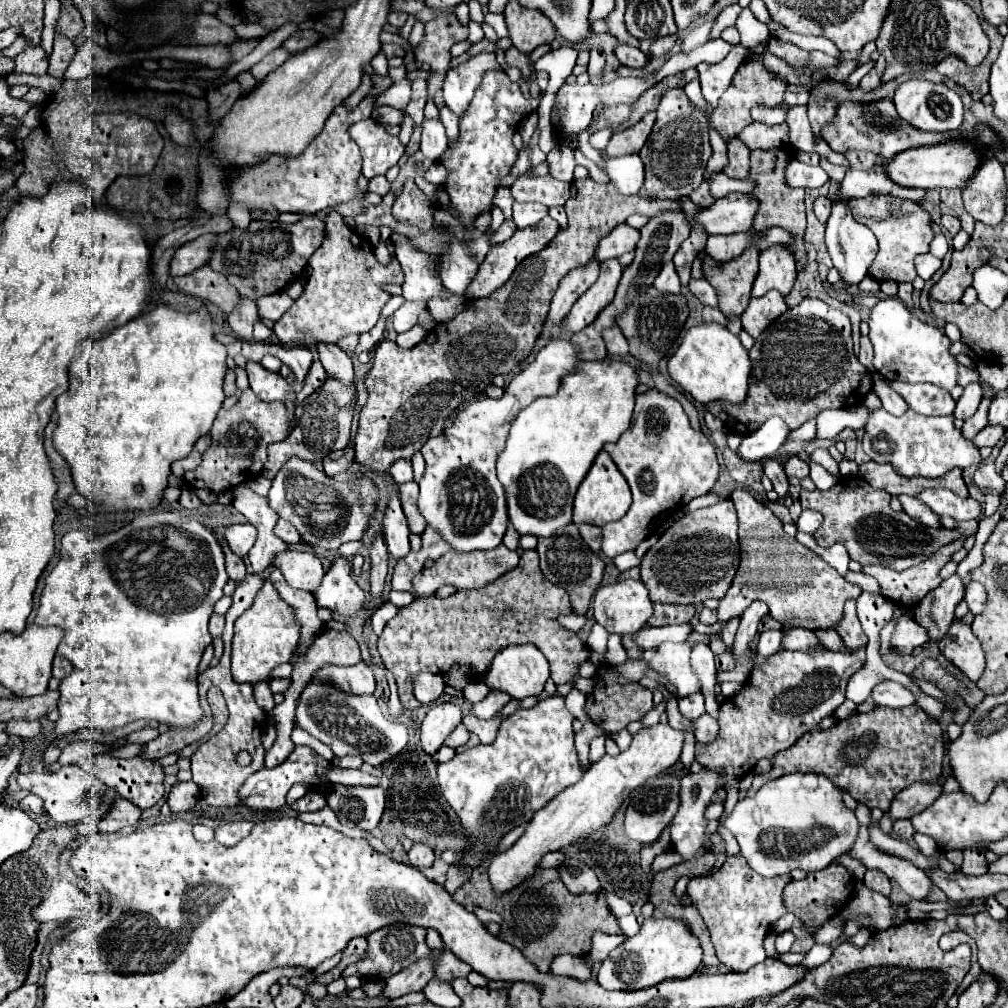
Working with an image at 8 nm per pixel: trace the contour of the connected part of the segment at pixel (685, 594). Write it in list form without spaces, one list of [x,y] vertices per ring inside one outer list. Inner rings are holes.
[[[731,499],[721,501],[711,507],[691,511],[677,519],[659,537],[659,541],[641,559],[641,581],[649,589],[649,599],[653,603],[673,603],[691,605],[703,603],[705,599],[723,599],[729,591],[735,571],[739,567],[739,541],[737,541],[737,513]]]

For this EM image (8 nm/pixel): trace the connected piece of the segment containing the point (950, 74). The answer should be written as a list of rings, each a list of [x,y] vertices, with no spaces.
[[[983,25],[983,31],[991,41],[991,51],[981,65],[969,67],[963,61],[957,61],[957,57],[947,57],[947,61],[941,61],[937,65],[937,71],[941,75],[945,75],[947,79],[965,87],[975,101],[981,101],[981,97],[985,93],[989,93],[989,71],[991,71],[991,65],[995,63],[1001,43],[1003,43],[1003,37],[999,35],[997,29],[993,29],[993,25]]]

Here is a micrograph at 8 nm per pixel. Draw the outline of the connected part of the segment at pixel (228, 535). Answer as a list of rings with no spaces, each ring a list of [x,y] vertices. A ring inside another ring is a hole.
[[[237,523],[237,525],[225,527],[225,539],[229,543],[229,549],[239,557],[247,557],[249,549],[255,543],[255,535],[257,535],[257,529],[253,529],[253,525],[249,523]]]

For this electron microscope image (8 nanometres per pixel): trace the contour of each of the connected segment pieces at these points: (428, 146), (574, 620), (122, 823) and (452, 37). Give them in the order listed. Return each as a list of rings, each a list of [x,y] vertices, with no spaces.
[[[425,119],[421,129],[421,153],[431,161],[439,161],[441,153],[445,153],[449,145],[443,123],[439,119]]]
[[[569,613],[569,615],[561,615],[561,617],[559,617],[559,623],[561,623],[565,629],[573,631],[573,633],[579,633],[579,631],[583,629],[585,621],[587,621],[587,617],[581,617],[581,615],[577,615],[577,613]]]
[[[117,799],[117,809],[113,809],[113,813],[109,813],[109,817],[101,819],[99,823],[99,831],[101,833],[117,833],[125,827],[135,827],[141,819],[141,809],[137,809],[137,805],[129,803],[127,799]]]
[[[443,15],[443,17],[437,17],[437,19],[431,19],[425,23],[425,41],[417,47],[415,51],[415,61],[417,63],[427,63],[431,65],[433,71],[439,71],[439,73],[445,73],[447,67],[449,67],[449,61],[451,61],[451,47],[459,41],[465,41],[467,39],[467,25],[459,23],[459,19],[455,15]]]

